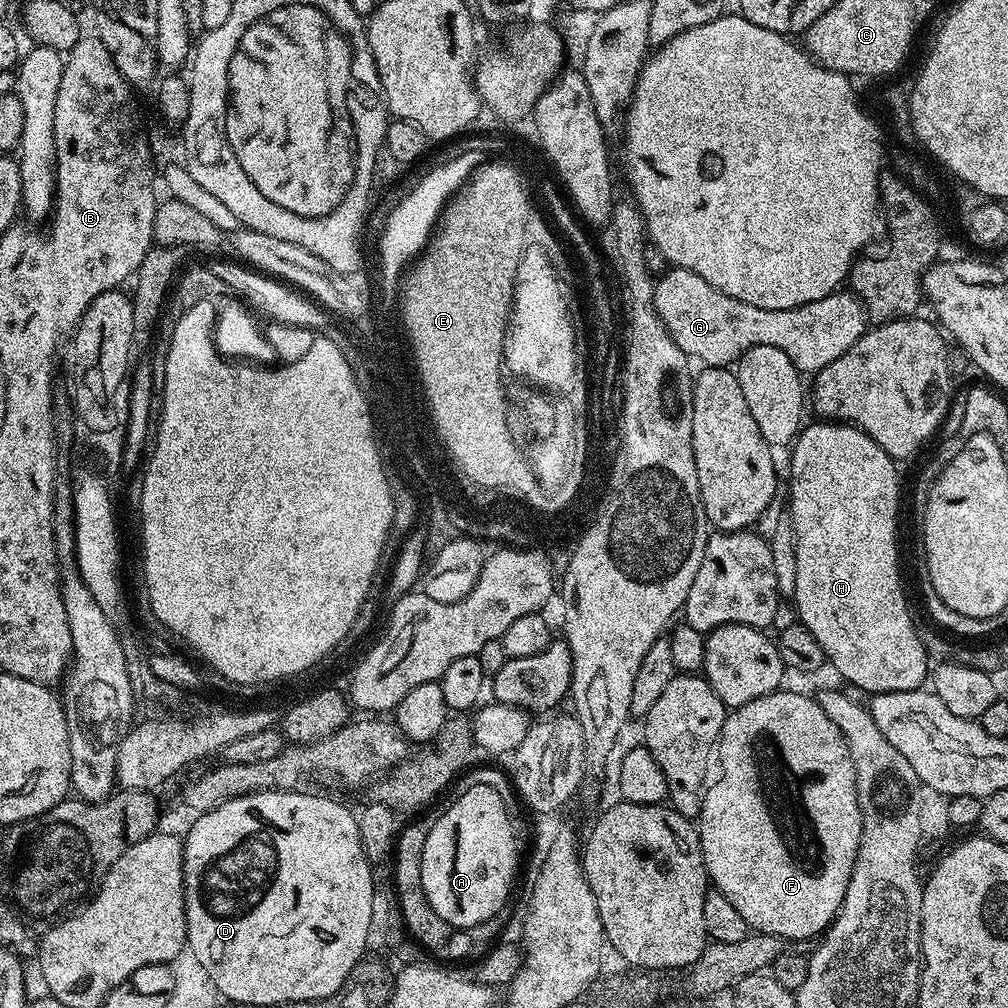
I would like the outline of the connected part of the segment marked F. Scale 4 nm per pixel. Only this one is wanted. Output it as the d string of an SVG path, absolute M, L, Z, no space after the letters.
M777 690L762 698L754 698L754 702L746 702L746 706L731 709L725 715L720 738L714 748L716 759L718 758L722 766L722 776L705 789L698 817L698 831L711 887L717 888L722 894L726 894L726 898L730 898L738 914L746 918L748 927L753 933L780 936L787 942L811 941L812 936L819 937L827 929L846 898L846 886L850 886L850 874L854 870L860 845L862 814L858 802L854 762L850 758L848 744L842 738L838 726L830 722L826 710L822 710L822 706L818 706L818 702L811 695L803 696L800 692L784 691Z

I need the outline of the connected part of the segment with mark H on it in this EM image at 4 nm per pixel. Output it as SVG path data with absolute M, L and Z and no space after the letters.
M815 422L809 426L801 427L799 435L796 436L794 443L791 445L792 451L792 497L788 500L787 511L792 518L792 529L796 535L796 557L798 558L797 584L794 595L794 607L799 623L806 626L806 630L810 630L810 634L814 634L814 638L818 638L818 646L822 646L824 655L829 665L836 667L836 672L844 680L849 680L856 688L861 688L867 694L875 694L878 692L914 692L921 687L920 684L929 679L930 676L930 659L924 652L923 643L920 641L919 634L916 632L915 622L913 620L913 609L908 607L905 599L901 599L900 587L896 581L896 567L902 563L902 560L894 560L894 550L890 550L890 546L874 546L874 446L878 446L878 442L874 442L874 438L870 438L860 428L855 428L852 424L841 424L839 422Z

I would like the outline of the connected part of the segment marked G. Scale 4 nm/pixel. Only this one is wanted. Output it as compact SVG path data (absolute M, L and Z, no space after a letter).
M685 268L667 269L664 277L656 280L656 289L652 299L652 307L656 309L657 320L667 320L664 331L684 351L685 357L697 356L701 365L710 368L722 368L737 363L744 352L756 346L774 346L782 350L790 358L801 374L821 372L834 358L842 358L858 338L862 338L870 327L868 312L864 309L864 301L848 290L837 290L826 298L818 298L818 302L803 304L790 310L762 310L758 306L750 306L746 302L738 302L738 298L730 298L730 294L722 294L722 290L714 290L706 282L706 278L698 278Z

